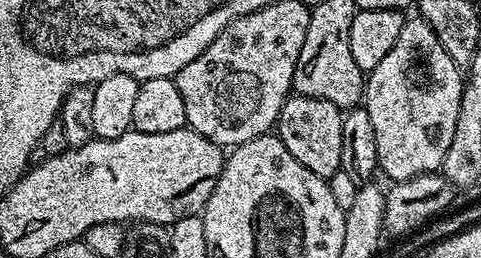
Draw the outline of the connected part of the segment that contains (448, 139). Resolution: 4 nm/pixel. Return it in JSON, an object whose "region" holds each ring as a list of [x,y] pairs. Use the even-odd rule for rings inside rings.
{"region":[[[418,17],[408,18],[403,24],[401,33],[394,43],[393,49],[389,49],[389,54],[381,60],[381,65],[373,69],[365,79],[365,106],[369,113],[369,118],[373,120],[373,133],[377,133],[377,161],[379,171],[388,175],[388,180],[398,181],[400,179],[412,179],[418,175],[430,175],[438,172],[445,161],[445,153],[449,153],[449,145],[453,141],[453,129],[457,125],[457,113],[461,109],[461,93],[463,92],[464,76],[461,68],[445,53],[445,48],[441,46],[441,41],[437,41],[437,33],[429,29],[429,25],[424,19]]]}

